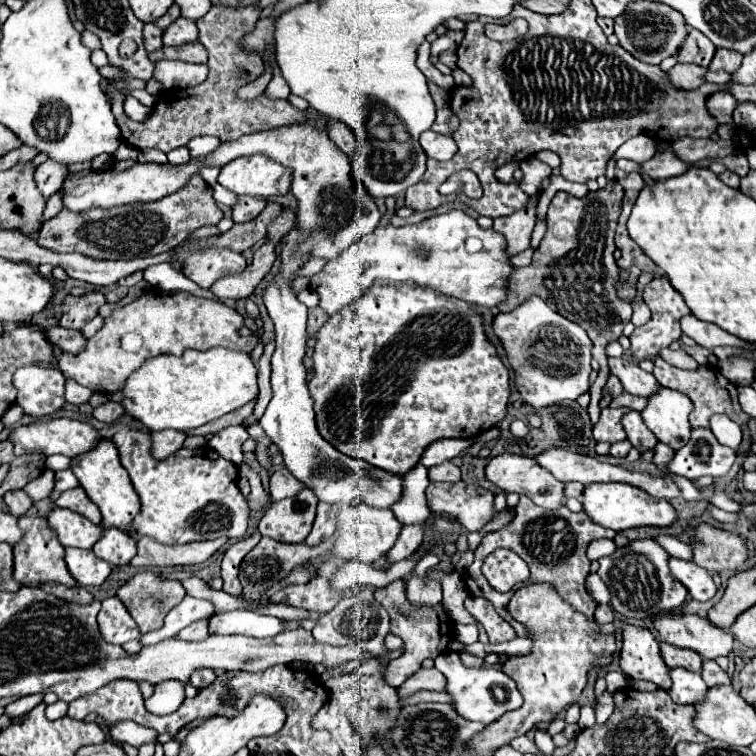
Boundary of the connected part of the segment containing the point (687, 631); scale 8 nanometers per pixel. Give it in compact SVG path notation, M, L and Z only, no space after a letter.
M667 613L655 617L653 629L659 641L667 641L675 647L695 649L701 657L715 659L733 651L733 635L719 631L713 623L699 615L675 615Z

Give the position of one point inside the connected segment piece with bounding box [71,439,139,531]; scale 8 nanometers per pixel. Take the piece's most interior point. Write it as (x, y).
(99, 472)

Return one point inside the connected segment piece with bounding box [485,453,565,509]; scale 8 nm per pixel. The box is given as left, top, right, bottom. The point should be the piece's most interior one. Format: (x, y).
(511, 473)

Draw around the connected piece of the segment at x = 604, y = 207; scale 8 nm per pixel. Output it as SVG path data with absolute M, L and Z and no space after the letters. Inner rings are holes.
M619 187L589 191L579 199L565 191L555 193L547 211L547 233L541 245L535 249L531 265L513 269L507 299L497 305L499 311L511 311L533 293L543 297L553 311L579 323L587 331L589 339L593 341L593 359L597 359L599 365L607 363L607 345L619 339L633 313L631 305L617 297L621 273L613 257L613 237L617 217L621 213L621 195L623 191Z

